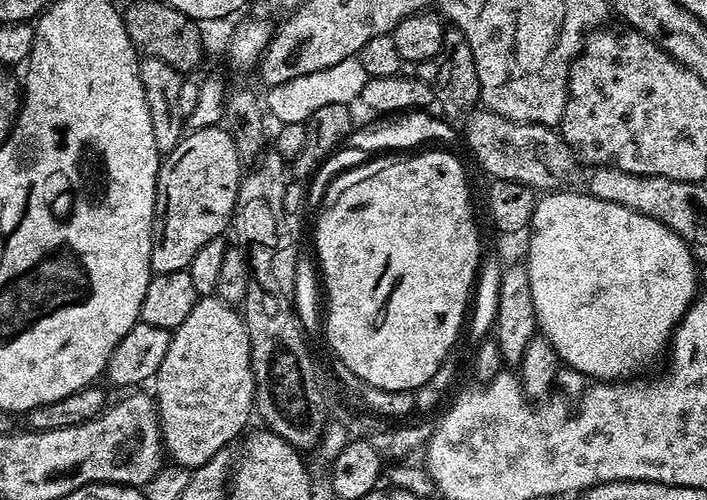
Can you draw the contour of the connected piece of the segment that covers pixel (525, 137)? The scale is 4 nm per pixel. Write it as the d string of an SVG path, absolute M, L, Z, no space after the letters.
M483 106L467 113L463 120L463 139L464 136L468 139L473 158L480 163L482 171L489 172L492 180L522 182L533 190L560 190L567 185L564 183L568 176L576 172L578 157L556 128L507 120Z

